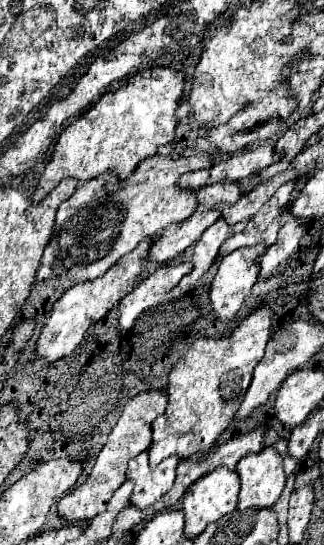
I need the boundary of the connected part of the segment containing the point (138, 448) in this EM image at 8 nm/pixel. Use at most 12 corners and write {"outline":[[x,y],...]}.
{"outline":[[162,390],[124,406],[86,482],[58,502],[58,516],[88,522],[126,480],[128,460],[152,442]]}

